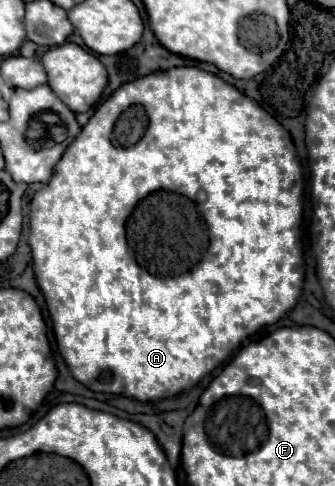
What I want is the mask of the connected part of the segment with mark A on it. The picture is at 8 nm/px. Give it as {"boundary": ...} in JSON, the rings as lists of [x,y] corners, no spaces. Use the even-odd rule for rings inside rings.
{"boundary":[[[182,66],[182,68],[152,72],[128,84],[122,84],[106,102],[98,106],[94,116],[76,136],[74,144],[70,144],[70,148],[66,148],[66,152],[62,154],[62,160],[56,164],[50,182],[34,194],[30,204],[32,212],[30,212],[28,244],[32,248],[34,276],[46,298],[46,306],[54,322],[58,350],[64,362],[68,364],[68,368],[72,370],[72,376],[94,392],[120,394],[142,402],[176,396],[184,390],[194,388],[202,380],[202,376],[212,372],[212,366],[218,368],[224,360],[228,360],[232,352],[240,348],[240,342],[256,334],[260,326],[276,324],[288,310],[294,308],[304,284],[304,266],[300,266],[302,252],[298,240],[300,218],[302,218],[302,206],[298,200],[300,196],[302,196],[302,170],[296,160],[296,148],[292,144],[290,134],[254,100],[244,96],[234,86],[226,84],[220,76],[200,70],[196,66]]]}

